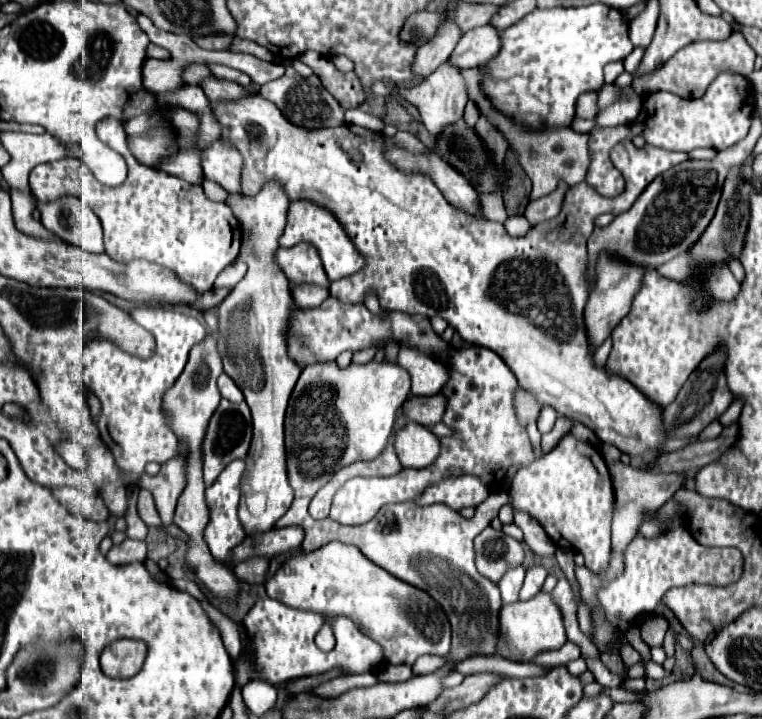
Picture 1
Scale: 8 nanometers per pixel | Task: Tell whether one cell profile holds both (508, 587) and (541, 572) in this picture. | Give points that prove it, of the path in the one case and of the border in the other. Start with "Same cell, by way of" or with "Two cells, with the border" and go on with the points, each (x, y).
Two cells, with the border (519, 600), (519, 593), (521, 587), (523, 586), (527, 570)

